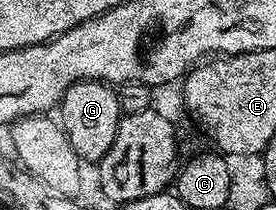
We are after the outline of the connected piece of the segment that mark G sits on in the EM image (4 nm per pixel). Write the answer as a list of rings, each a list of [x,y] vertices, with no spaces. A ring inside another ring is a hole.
[[[82,79],[72,83],[60,98],[58,122],[64,128],[64,136],[70,141],[74,153],[85,164],[99,164],[100,159],[106,157],[110,145],[114,145],[114,137],[122,118],[116,92],[115,86],[99,79]]]

